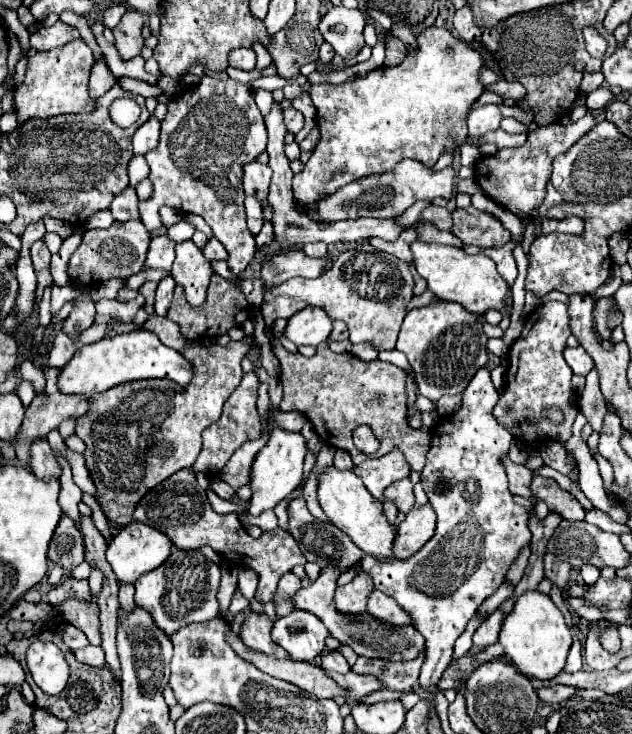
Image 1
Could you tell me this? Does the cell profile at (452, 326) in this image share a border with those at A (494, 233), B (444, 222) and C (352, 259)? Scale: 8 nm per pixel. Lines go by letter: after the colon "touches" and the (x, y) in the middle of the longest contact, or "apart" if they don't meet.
A: apart
B: apart
C: touches (399, 330)

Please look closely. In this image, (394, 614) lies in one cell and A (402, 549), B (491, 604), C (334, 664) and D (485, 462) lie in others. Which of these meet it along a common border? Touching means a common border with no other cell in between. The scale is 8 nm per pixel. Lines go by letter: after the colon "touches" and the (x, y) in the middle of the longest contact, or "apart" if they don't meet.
A: apart
B: apart
C: apart
D: touches (396, 602)

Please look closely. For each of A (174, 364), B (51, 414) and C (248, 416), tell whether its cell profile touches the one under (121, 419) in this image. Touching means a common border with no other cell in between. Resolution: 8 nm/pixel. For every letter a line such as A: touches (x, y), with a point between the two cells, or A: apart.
A: touches (156, 378)
B: touches (88, 408)
C: touches (215, 420)

